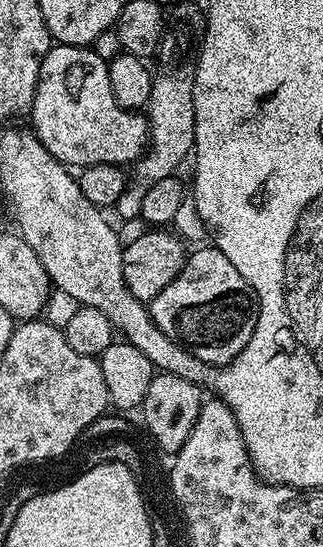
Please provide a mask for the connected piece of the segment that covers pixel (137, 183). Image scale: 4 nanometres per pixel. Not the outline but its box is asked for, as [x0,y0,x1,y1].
[115,70,196,221]

